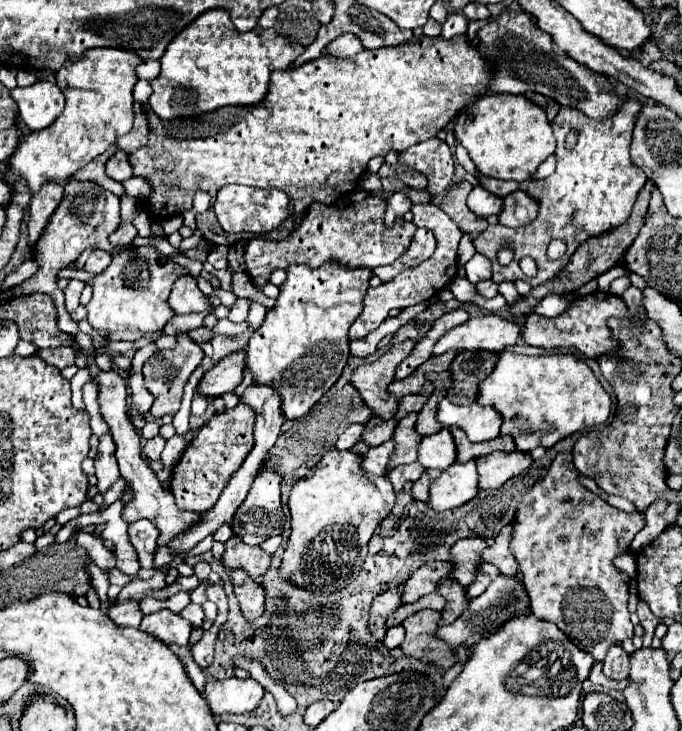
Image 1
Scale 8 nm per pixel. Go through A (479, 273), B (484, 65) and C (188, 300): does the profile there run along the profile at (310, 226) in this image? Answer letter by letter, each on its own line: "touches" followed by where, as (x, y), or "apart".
A: apart
B: touches (317, 200)
C: apart

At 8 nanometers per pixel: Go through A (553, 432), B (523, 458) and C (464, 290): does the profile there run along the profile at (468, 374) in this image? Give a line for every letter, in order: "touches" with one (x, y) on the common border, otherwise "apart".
A: touches (487, 377)
B: apart
C: apart

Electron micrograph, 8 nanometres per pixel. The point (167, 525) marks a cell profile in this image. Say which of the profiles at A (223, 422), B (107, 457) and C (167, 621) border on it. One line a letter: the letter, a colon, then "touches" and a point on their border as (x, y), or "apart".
A: touches (177, 504)
B: touches (114, 453)
C: apart

